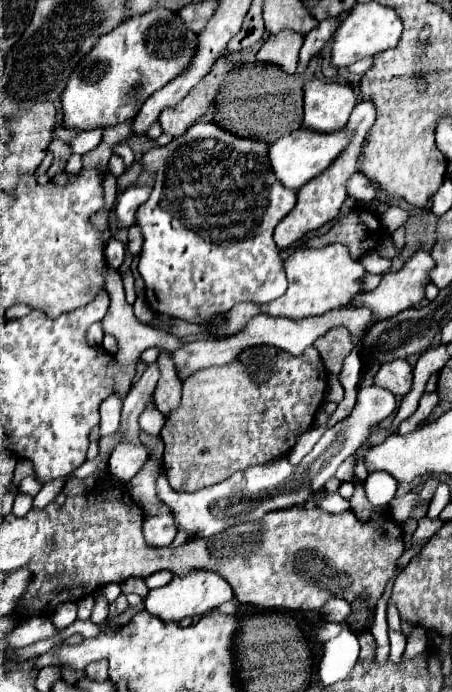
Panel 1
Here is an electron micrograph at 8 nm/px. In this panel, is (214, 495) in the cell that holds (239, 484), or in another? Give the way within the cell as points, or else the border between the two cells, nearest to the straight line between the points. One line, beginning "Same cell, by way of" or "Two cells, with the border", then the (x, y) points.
Same cell, by way of (227, 487)

